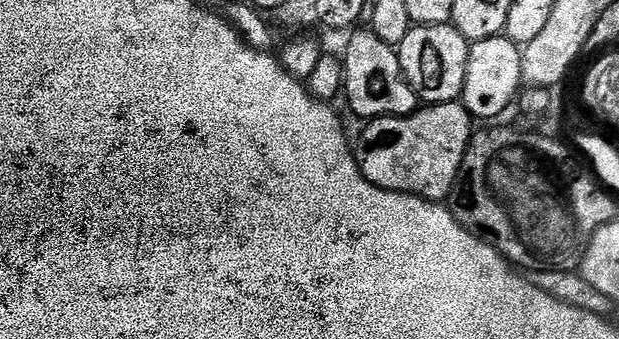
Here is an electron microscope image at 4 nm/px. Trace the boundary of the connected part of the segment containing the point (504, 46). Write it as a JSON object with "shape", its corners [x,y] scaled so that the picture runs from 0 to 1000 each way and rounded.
{"shape":[[[816,100],[809,103],[796,103],[795,109],[788,109],[787,115],[774,115],[771,121],[759,127],[759,165],[756,168],[756,215],[753,218],[753,248],[750,251],[750,263],[746,265],[746,277],[743,283],[743,301],[748,316],[753,319],[754,327],[759,330],[761,342],[767,354],[772,351],[792,351],[785,357],[798,357],[803,339],[811,339],[816,333],[822,316],[827,316],[827,307],[832,295],[837,292],[840,277],[840,260],[845,254],[843,242],[843,156],[838,139],[838,130],[830,130],[827,118],[817,115],[819,106]]]}

